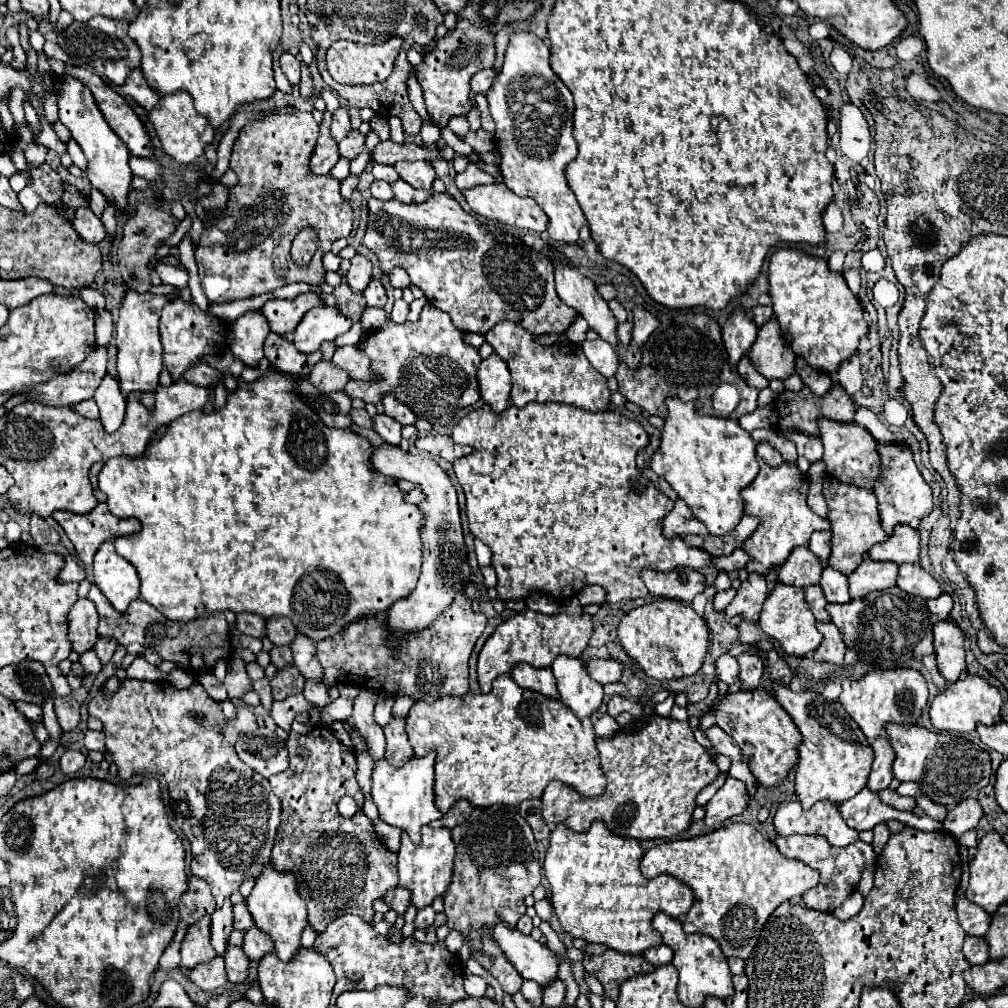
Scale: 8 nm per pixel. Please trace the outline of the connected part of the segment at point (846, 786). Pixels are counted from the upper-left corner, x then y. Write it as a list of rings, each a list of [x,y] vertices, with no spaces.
[[[774,685],[774,697],[792,717],[802,733],[798,747],[800,759],[796,765],[796,797],[804,809],[810,809],[816,801],[828,799],[834,805],[854,797],[866,787],[872,767],[872,747],[858,725],[850,719],[838,701],[826,701],[820,693],[790,691],[784,685]]]

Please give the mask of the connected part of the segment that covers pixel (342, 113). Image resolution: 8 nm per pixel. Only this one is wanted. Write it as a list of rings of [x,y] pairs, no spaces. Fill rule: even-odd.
[[[340,107],[334,117],[332,117],[332,127],[330,127],[330,133],[332,133],[332,139],[336,143],[340,143],[348,133],[350,133],[350,115],[344,107]]]

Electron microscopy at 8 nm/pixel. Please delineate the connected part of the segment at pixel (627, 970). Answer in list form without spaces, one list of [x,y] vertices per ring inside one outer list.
[[[612,949],[602,955],[584,955],[584,969],[594,975],[606,991],[606,997],[612,1001],[618,999],[620,985],[640,973],[650,973],[650,963],[640,955],[622,955]]]

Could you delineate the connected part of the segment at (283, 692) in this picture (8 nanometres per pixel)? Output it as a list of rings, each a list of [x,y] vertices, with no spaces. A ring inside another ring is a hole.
[[[284,669],[284,671],[278,671],[278,675],[270,681],[272,685],[272,697],[274,701],[282,701],[290,695],[296,695],[296,693],[302,693],[304,689],[304,679],[302,675],[298,673],[298,669]]]

